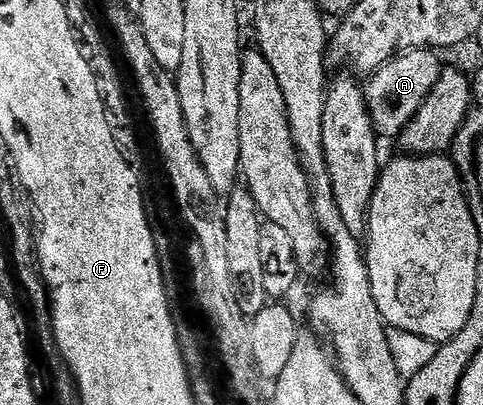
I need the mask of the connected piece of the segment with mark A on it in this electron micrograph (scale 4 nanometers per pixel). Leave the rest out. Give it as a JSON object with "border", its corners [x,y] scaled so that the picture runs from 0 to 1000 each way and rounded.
{"border":[[[890,119],[845,123],[764,185],[754,212],[758,254],[770,286],[774,321],[793,343],[822,343],[834,316],[853,296],[853,286],[870,277],[870,257],[886,247],[894,217],[903,217],[903,198],[911,198],[919,163],[917,156],[907,156],[899,133],[905,131]]]}

